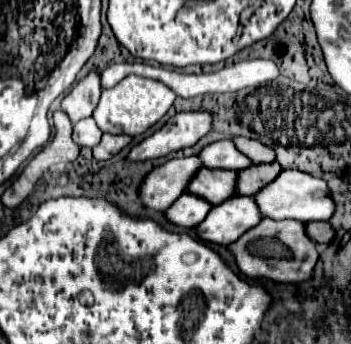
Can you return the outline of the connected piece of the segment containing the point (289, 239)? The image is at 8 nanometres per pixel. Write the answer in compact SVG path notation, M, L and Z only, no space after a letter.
M263 219L257 227L249 229L239 241L229 245L239 269L251 279L273 279L281 283L301 283L313 273L319 259L315 241L305 233L305 223L299 221L273 221Z

